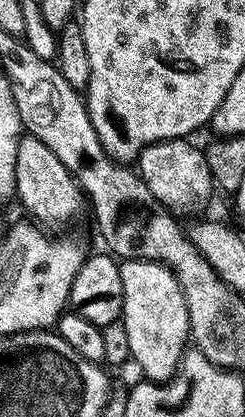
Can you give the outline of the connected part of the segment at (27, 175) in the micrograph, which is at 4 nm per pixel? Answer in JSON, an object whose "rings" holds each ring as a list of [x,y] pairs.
{"rings":[[[24,135],[19,141],[17,150],[16,168],[16,190],[17,200],[27,207],[27,212],[32,221],[40,225],[47,224],[67,224],[74,216],[79,216],[83,212],[83,202],[85,206],[85,192],[79,187],[78,181],[71,172],[41,142],[36,136]]]}

